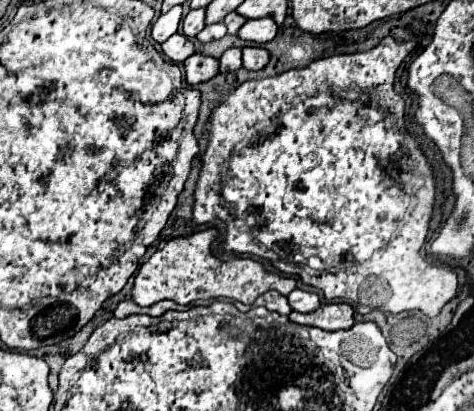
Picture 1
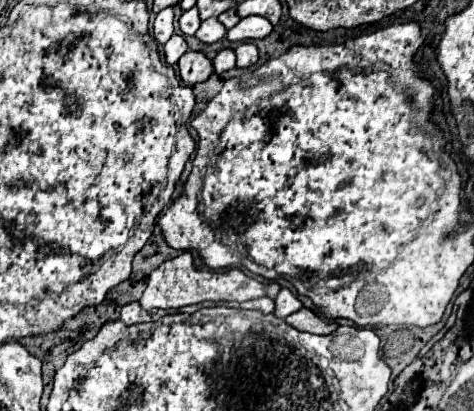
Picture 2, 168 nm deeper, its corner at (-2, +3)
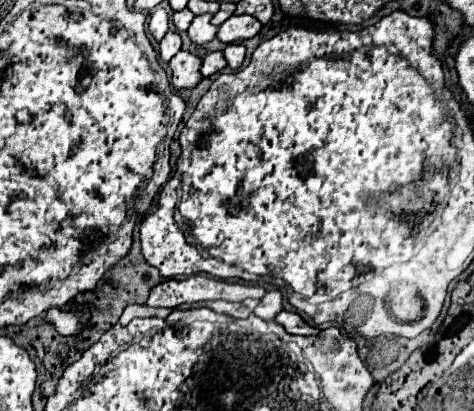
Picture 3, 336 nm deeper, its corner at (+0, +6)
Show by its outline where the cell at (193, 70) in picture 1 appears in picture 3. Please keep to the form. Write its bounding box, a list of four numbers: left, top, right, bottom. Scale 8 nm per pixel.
[170,50,202,88]

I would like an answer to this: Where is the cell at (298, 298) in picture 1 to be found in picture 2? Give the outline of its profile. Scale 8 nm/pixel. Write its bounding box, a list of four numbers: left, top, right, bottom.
[274,289,302,319]

